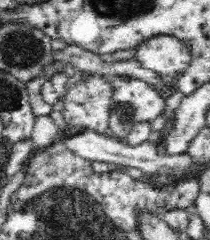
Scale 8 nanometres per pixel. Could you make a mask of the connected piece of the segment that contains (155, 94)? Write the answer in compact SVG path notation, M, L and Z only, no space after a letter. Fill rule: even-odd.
M108 77L115 87L111 104L110 130L121 139L135 123L151 123L167 106L159 90L140 79Z

